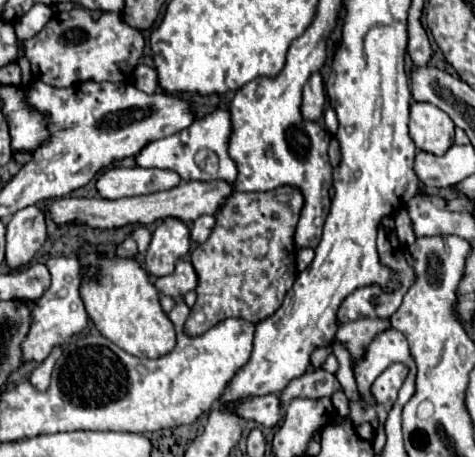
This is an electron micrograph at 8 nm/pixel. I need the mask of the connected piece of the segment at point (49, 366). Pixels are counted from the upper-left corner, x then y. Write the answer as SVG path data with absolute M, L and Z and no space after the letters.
M53 348L51 354L49 354L49 358L45 358L45 362L41 362L41 364L31 372L29 382L31 382L39 392L45 392L45 390L49 388L51 372L53 372L53 366L55 366L55 362L59 360L59 356L61 356L61 348L59 348L59 350Z

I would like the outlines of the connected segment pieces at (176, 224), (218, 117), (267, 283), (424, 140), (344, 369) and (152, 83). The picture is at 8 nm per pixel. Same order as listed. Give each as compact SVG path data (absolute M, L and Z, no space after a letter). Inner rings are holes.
M163 218L153 230L151 244L147 248L145 260L153 276L171 274L175 262L183 258L191 248L189 228L179 218Z
M217 110L201 120L195 120L189 128L165 136L161 140L153 140L149 144L145 144L141 148L139 154L135 154L135 164L141 168L169 168L175 170L183 180L225 180L225 182L235 182L237 178L237 166L235 162L229 158L229 138L233 132L233 124L231 124L231 114L229 110ZM201 150L209 150L217 156L217 168L205 168L203 164L195 162L193 158L201 152Z
M293 188L243 194L233 192L215 214L217 224L205 244L191 252L197 272L197 302L185 322L189 336L199 336L225 318L243 318L253 324L269 318L293 286L295 268L295 226L303 208L303 196ZM279 194L279 202L273 196Z
M415 102L409 112L409 134L419 150L443 156L453 146L453 120L437 106Z
M335 342L333 346L333 354L339 360L339 372L337 372L337 380L345 392L345 396L349 400L359 400L359 392L357 392L357 384L355 384L355 376L351 370L351 354L349 350L345 350L345 344Z
M139 64L134 69L134 86L145 94L153 94L157 90L157 72L152 67Z

